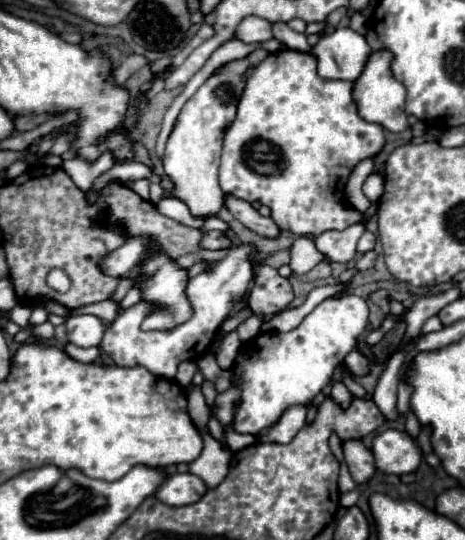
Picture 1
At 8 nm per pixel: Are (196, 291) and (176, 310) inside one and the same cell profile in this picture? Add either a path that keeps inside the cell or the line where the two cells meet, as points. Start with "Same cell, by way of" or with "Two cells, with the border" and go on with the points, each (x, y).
Two cells, with the border (142, 329), (143, 331), (170, 331), (177, 327), (177, 325), (186, 323), (193, 316), (193, 308), (186, 292), (190, 279)

